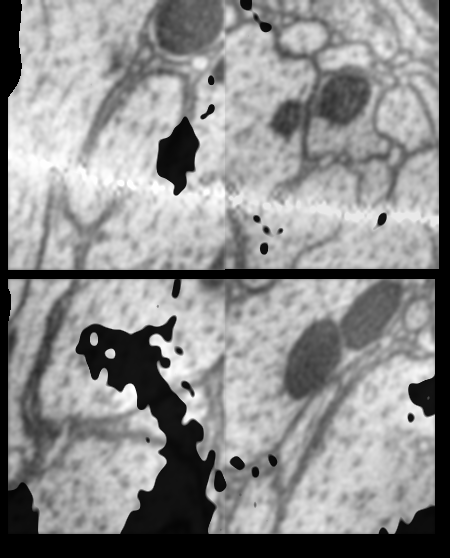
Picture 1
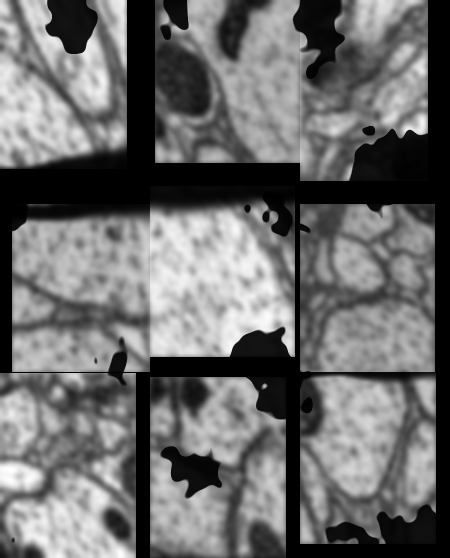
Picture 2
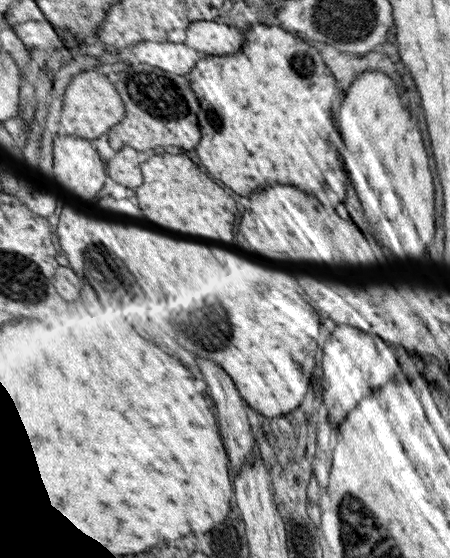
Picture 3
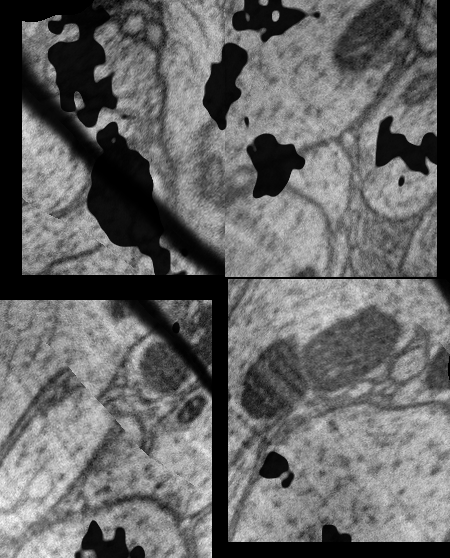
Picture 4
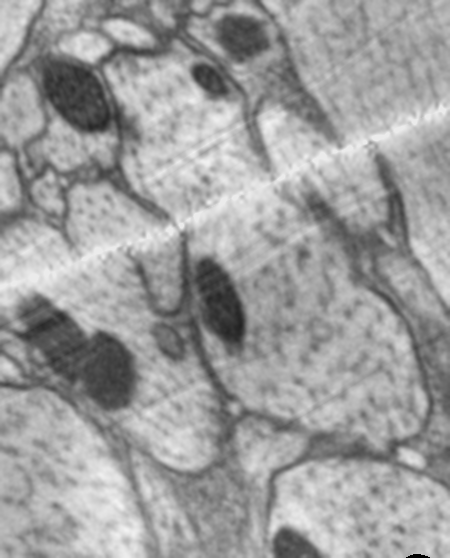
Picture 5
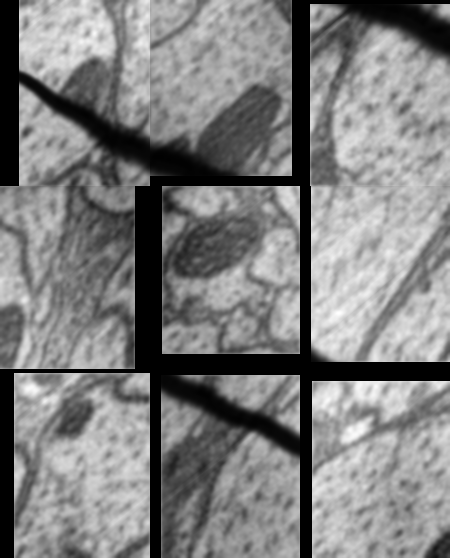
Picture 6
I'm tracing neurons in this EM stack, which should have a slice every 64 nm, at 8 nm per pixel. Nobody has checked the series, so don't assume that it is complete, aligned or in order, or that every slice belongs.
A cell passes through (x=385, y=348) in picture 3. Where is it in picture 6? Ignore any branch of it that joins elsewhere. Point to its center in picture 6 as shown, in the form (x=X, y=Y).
(x=36, y=206)

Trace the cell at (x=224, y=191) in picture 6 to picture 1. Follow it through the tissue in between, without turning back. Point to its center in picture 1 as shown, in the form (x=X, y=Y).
(x=341, y=57)

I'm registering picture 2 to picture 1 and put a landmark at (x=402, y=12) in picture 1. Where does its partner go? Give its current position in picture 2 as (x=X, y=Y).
(x=368, y=82)

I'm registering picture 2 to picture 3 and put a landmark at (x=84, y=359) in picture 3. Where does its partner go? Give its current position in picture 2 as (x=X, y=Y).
(x=188, y=243)

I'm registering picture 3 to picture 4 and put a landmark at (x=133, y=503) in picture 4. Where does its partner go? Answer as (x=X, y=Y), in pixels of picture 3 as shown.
(x=291, y=195)

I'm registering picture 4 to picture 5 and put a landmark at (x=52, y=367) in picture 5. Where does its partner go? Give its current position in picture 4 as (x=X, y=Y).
(x=358, y=382)

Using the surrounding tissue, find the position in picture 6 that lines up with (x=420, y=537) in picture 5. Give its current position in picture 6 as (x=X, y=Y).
(x=339, y=522)

